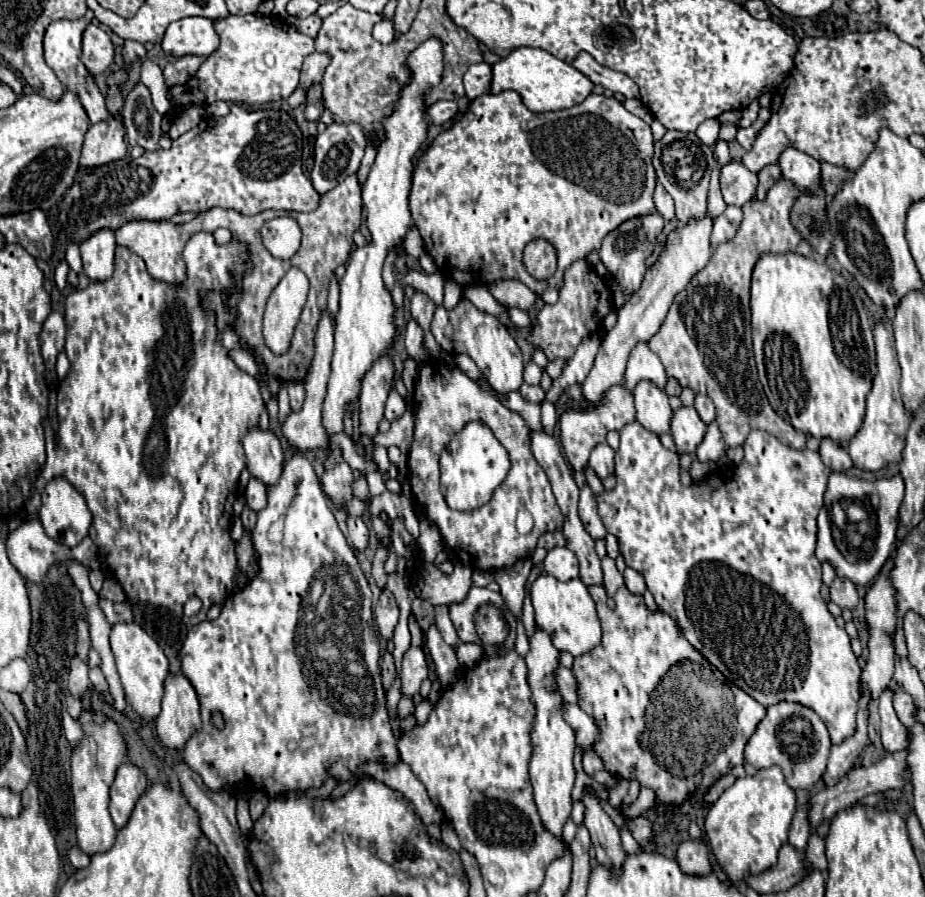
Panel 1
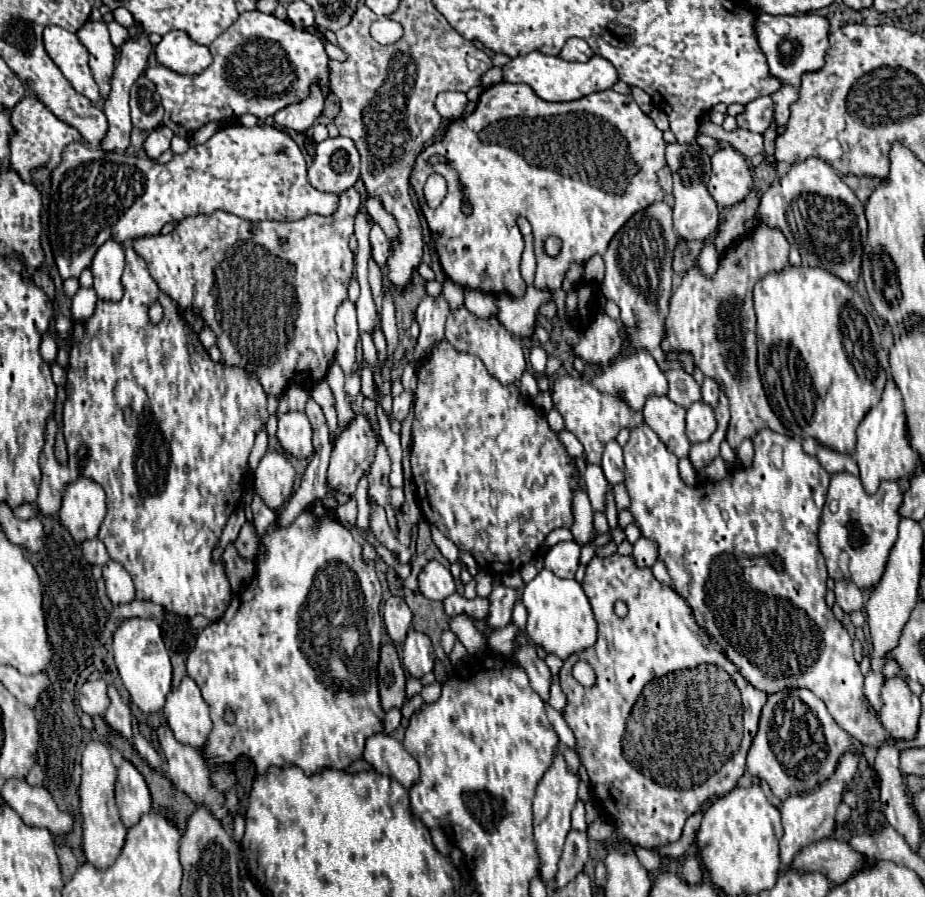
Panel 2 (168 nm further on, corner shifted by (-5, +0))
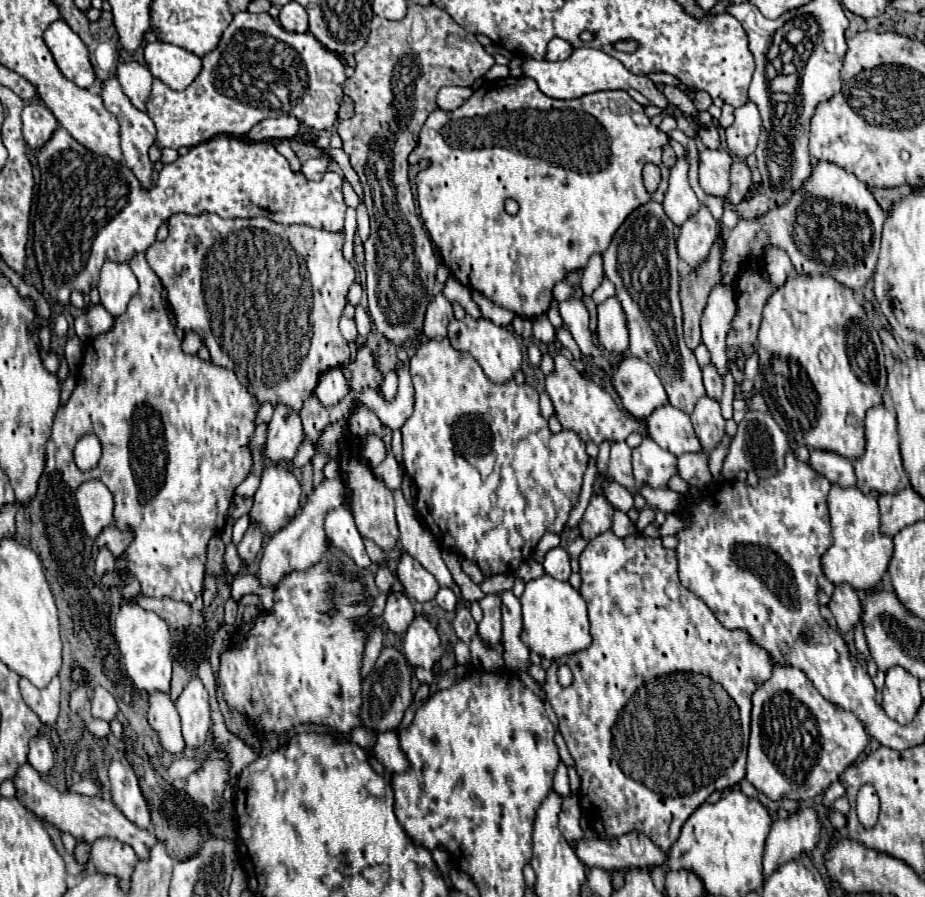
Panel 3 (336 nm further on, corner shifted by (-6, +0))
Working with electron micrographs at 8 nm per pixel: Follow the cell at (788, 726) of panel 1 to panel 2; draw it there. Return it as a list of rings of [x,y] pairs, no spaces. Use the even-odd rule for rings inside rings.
[[[782,690],[772,694],[762,710],[760,728],[748,750],[746,770],[752,776],[764,778],[774,796],[786,800],[822,784],[834,772],[842,752],[850,746],[852,736],[834,722],[818,696],[810,690]]]

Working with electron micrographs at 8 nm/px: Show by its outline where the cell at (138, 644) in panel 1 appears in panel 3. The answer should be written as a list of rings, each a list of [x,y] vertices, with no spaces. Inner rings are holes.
[[[135,600],[123,602],[117,622],[115,622],[115,640],[123,656],[127,676],[139,690],[163,690],[169,692],[171,682],[171,634],[167,624],[149,610],[143,610]]]

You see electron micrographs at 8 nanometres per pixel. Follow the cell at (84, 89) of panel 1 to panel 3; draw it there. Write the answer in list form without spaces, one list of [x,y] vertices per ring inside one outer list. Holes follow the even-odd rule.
[[[65,20],[53,22],[45,30],[43,40],[51,54],[55,54],[55,64],[67,80],[77,84],[79,88],[91,88],[95,84],[89,50],[83,40],[67,26]]]

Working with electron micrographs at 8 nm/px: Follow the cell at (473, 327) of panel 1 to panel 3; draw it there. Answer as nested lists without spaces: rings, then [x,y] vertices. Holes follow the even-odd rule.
[[[465,316],[463,320],[451,320],[449,322],[449,342],[455,350],[459,352],[469,352],[479,366],[483,368],[483,372],[487,374],[487,378],[491,382],[507,382],[513,378],[513,374],[519,370],[521,366],[521,348],[519,342],[515,338],[515,332],[511,328],[505,326],[497,326],[491,320],[475,320],[471,316]]]

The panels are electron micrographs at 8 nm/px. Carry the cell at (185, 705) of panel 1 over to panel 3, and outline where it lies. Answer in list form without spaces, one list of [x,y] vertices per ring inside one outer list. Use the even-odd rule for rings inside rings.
[[[195,676],[183,694],[177,698],[175,708],[181,716],[181,728],[187,748],[197,750],[203,748],[209,740],[211,730],[211,708],[209,708],[209,694],[199,676]]]

